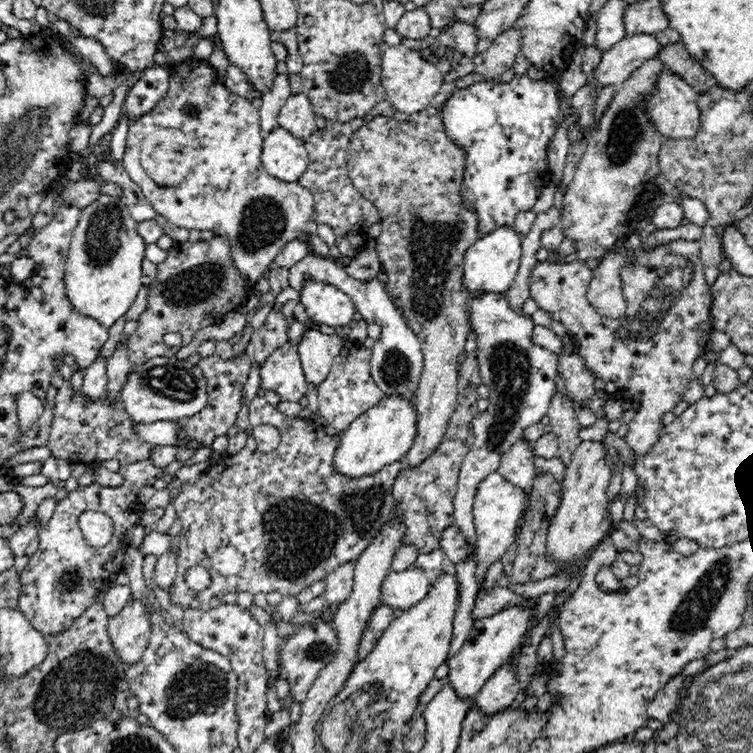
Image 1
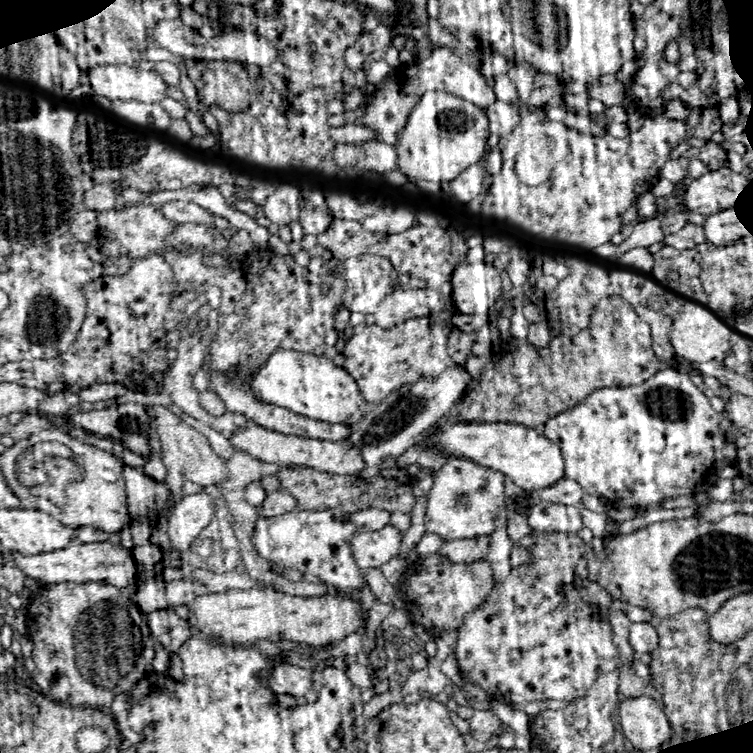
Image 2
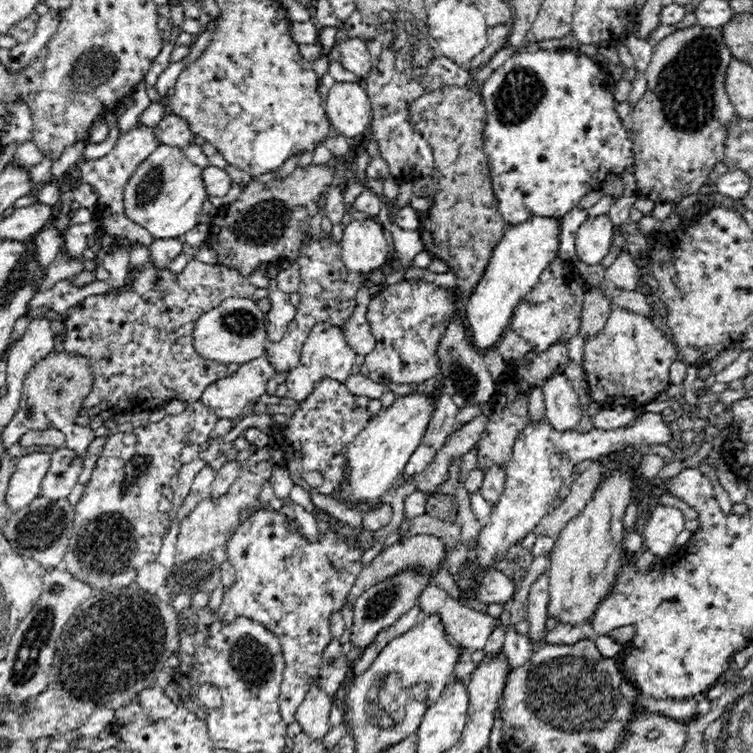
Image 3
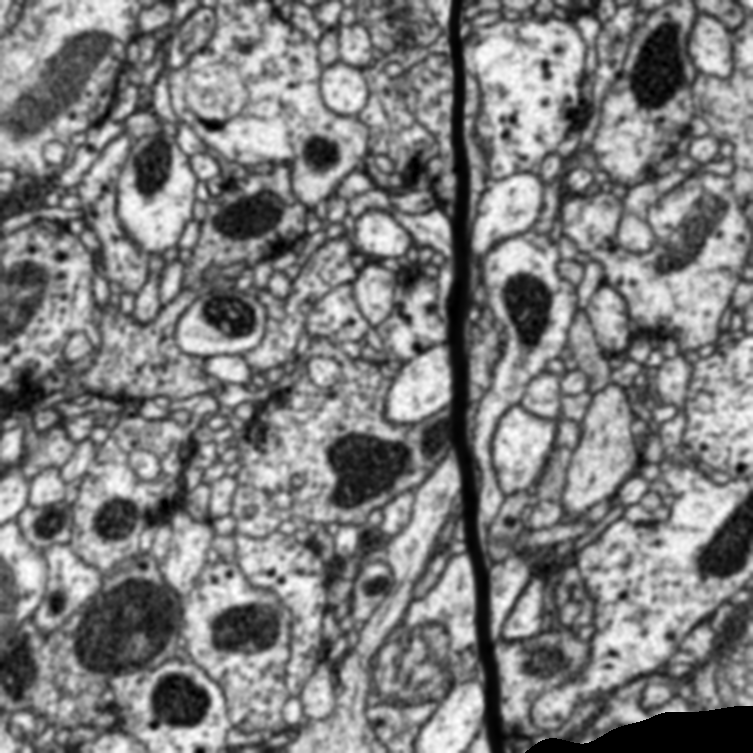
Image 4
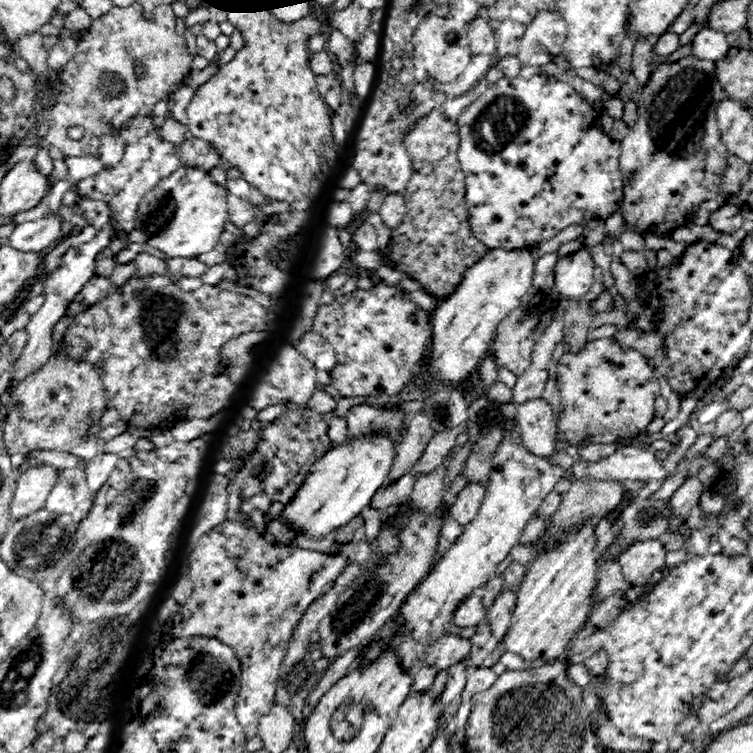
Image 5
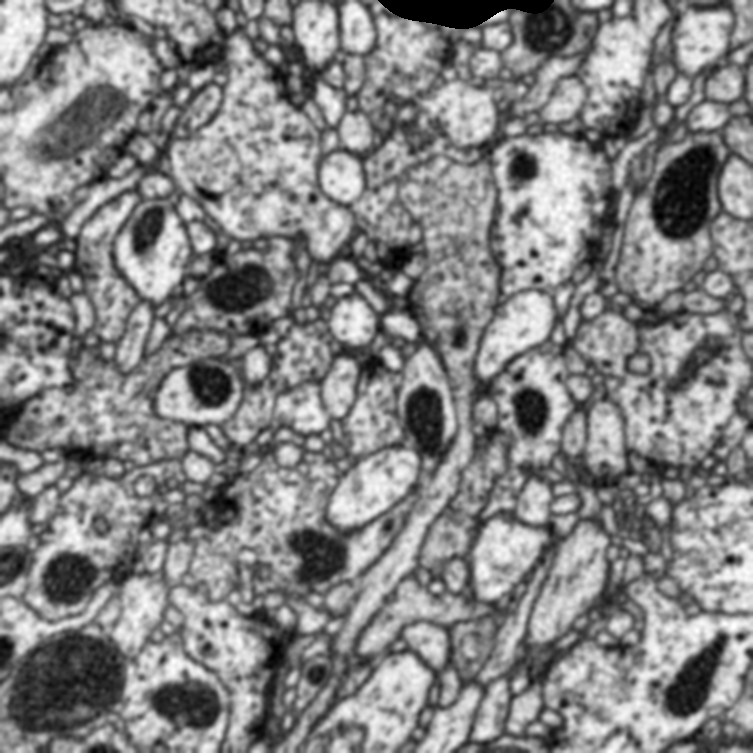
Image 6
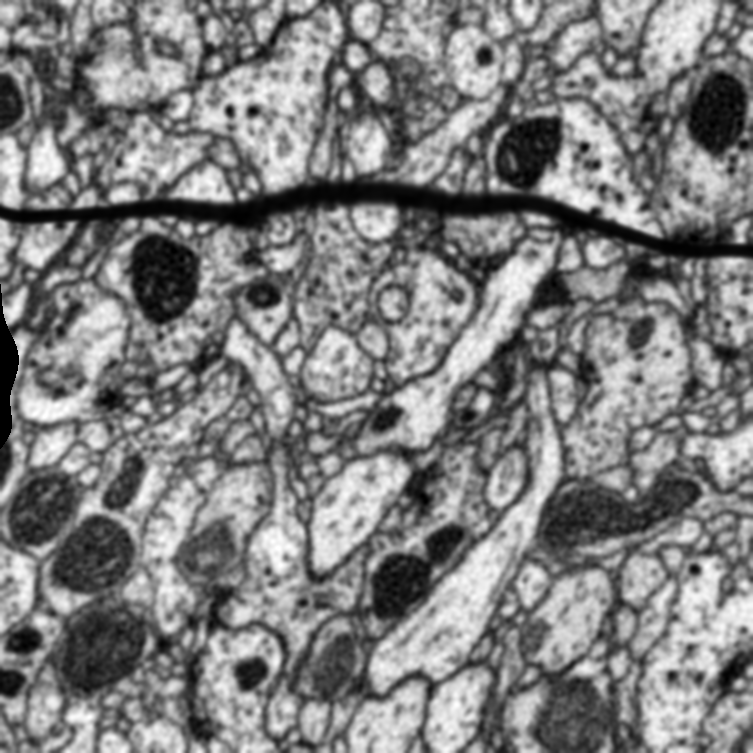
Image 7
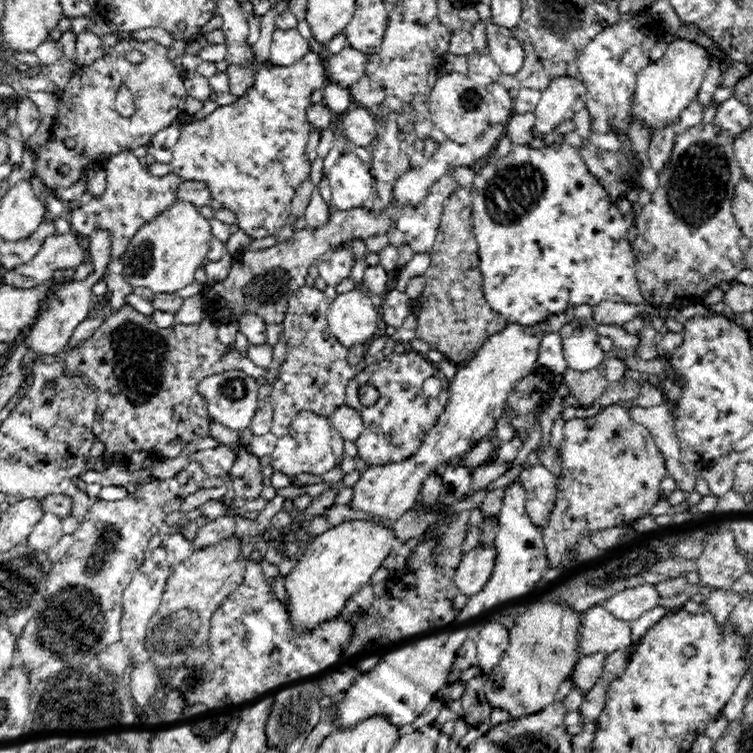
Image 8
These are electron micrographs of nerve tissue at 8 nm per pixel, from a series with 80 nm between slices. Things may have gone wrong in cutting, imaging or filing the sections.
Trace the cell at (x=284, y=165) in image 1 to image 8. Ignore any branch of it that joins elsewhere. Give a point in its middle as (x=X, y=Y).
(x=351, y=184)

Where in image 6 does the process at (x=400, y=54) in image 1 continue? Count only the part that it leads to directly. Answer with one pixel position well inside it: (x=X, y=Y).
(x=470, y=116)

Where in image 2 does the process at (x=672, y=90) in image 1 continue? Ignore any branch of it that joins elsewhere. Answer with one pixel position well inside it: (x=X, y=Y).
(x=740, y=616)

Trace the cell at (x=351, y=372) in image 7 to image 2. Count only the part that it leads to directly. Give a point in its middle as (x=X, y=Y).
(x=367, y=280)

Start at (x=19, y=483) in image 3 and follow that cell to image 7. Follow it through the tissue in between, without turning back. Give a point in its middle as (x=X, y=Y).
(x=50, y=444)

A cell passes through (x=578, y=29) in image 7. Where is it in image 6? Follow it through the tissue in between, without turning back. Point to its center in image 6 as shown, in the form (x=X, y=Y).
(x=569, y=98)

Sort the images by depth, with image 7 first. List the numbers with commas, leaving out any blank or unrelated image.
7, 8, 5, 3, 2, 6, 4, 1

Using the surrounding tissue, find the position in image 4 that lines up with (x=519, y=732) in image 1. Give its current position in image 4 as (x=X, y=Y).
(x=539, y=669)

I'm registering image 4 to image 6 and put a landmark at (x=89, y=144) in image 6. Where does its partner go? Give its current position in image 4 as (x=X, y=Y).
(x=82, y=87)

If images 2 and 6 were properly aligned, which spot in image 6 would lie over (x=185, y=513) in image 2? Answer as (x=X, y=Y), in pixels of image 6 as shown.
(x=427, y=655)

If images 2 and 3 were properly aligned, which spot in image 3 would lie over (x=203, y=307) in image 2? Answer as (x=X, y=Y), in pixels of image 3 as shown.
(x=287, y=506)

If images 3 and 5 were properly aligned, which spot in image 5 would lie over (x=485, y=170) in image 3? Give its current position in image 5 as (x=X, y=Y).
(x=461, y=193)

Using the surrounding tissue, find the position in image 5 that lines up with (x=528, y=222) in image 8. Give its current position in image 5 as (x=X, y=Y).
(x=513, y=152)

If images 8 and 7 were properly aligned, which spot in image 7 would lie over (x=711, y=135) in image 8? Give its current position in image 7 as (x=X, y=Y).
(x=725, y=68)

